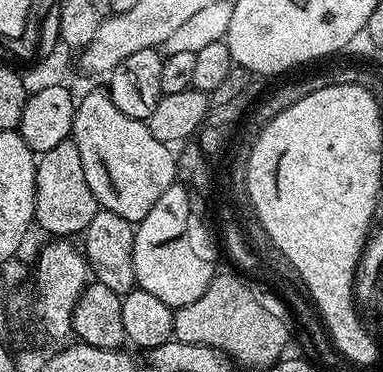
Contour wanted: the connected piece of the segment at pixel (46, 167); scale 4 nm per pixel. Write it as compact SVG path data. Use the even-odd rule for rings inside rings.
M68 138L61 146L53 146L53 150L42 153L35 166L35 224L51 232L55 238L75 238L84 232L93 222L93 218L101 211L93 190L89 190L89 182L85 182L85 166L81 166L81 153L75 141Z

